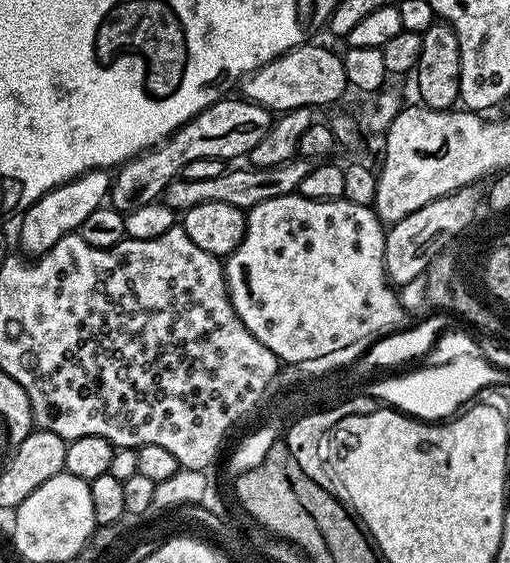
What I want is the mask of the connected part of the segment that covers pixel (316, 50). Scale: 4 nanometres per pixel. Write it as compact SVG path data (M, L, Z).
M314 43L299 45L288 53L283 53L277 59L265 63L265 67L244 77L241 82L241 93L246 100L276 114L288 113L290 109L331 105L334 101L341 100L343 92L348 92L348 89L342 56L338 52L335 54L333 50L326 49L323 45Z

